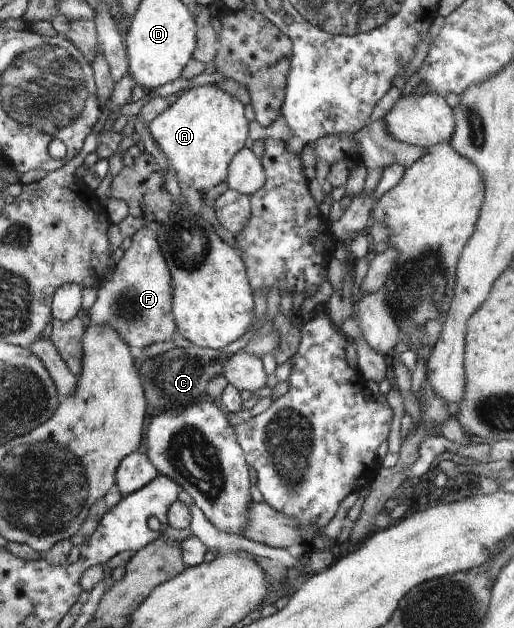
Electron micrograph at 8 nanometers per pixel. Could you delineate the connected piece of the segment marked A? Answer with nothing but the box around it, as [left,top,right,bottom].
[148,84,248,196]

